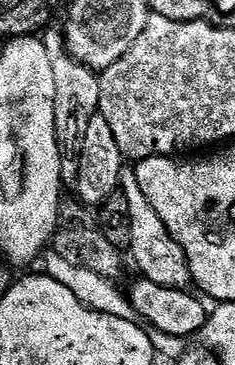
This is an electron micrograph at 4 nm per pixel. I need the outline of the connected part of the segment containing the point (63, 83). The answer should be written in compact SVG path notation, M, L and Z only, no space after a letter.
M50 27L43 32L42 40L49 56L50 67L53 70L54 82L54 125L55 138L58 139L60 181L68 189L75 188L80 166L82 142L86 135L87 124L96 117L101 101L99 76L78 63L69 55L65 46L63 32Z

